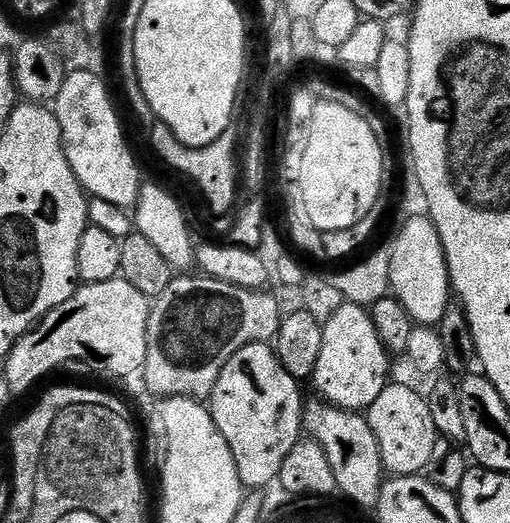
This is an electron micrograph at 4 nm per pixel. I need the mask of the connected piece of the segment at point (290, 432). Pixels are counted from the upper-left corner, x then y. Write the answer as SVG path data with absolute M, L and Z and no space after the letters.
M271 344L247 345L242 351L235 353L222 367L222 375L218 375L218 383L210 398L210 412L218 431L222 431L222 439L230 447L234 455L234 463L238 467L238 479L248 491L264 491L268 484L275 482L282 471L282 463L286 463L286 455L294 451L294 447L302 439L304 429L305 398L300 398L301 382L296 381L286 367L276 357L275 348Z

